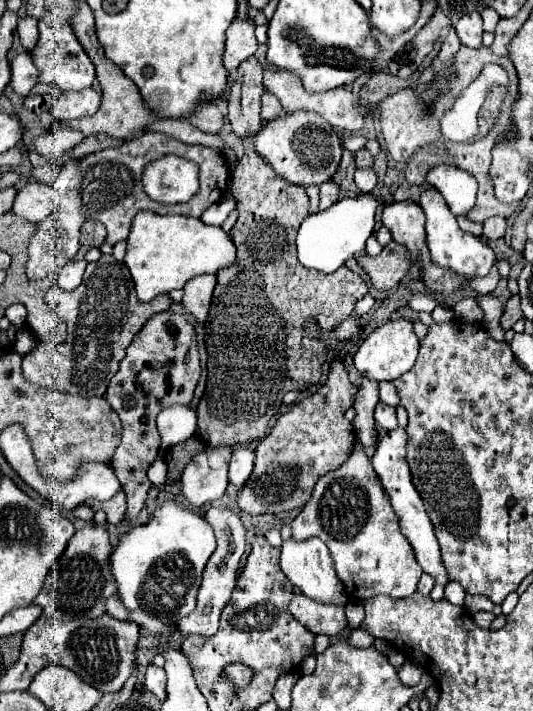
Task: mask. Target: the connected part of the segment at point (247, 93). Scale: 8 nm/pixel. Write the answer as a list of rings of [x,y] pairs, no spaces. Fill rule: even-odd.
[[[250,56],[238,66],[236,80],[230,88],[230,98],[228,98],[228,110],[230,110],[228,118],[238,138],[254,138],[260,132],[262,94],[264,94],[262,66],[254,56]]]

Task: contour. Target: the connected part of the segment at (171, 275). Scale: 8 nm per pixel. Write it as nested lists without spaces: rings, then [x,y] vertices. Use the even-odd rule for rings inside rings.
[[[142,210],[134,216],[130,234],[126,238],[124,264],[132,274],[140,302],[150,302],[158,294],[168,294],[174,288],[182,288],[198,274],[216,274],[220,268],[234,264],[234,260],[236,248],[230,236],[222,228],[208,226],[200,218],[192,216],[162,216],[150,210]]]

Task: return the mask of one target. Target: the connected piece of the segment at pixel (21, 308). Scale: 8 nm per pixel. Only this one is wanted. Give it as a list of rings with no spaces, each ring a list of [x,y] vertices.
[[[12,304],[6,308],[6,318],[12,322],[12,324],[24,324],[26,322],[26,306],[24,304]]]

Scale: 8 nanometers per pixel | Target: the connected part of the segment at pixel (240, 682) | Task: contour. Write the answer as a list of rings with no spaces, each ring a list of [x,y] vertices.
[[[228,664],[222,672],[222,678],[226,682],[232,684],[232,688],[244,688],[250,684],[254,676],[254,670],[252,668],[246,668],[244,664]]]

